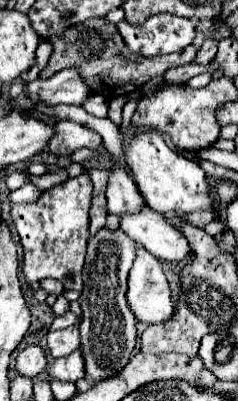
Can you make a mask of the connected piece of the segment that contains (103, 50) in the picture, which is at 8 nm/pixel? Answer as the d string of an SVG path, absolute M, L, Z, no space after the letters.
M103 17L101 19L89 19L85 23L79 23L77 27L71 27L69 31L63 31L61 35L55 35L49 39L53 43L53 55L49 59L49 65L41 73L41 79L51 77L53 73L65 69L65 67L77 67L85 81L89 83L91 91L97 95L105 95L105 87L119 89L121 93L131 93L145 85L153 77L163 77L167 69L187 65L193 61L197 49L193 45L185 47L183 53L173 53L173 55L159 55L153 59L133 55L125 51L123 45L117 47L117 29L113 23L107 23Z

